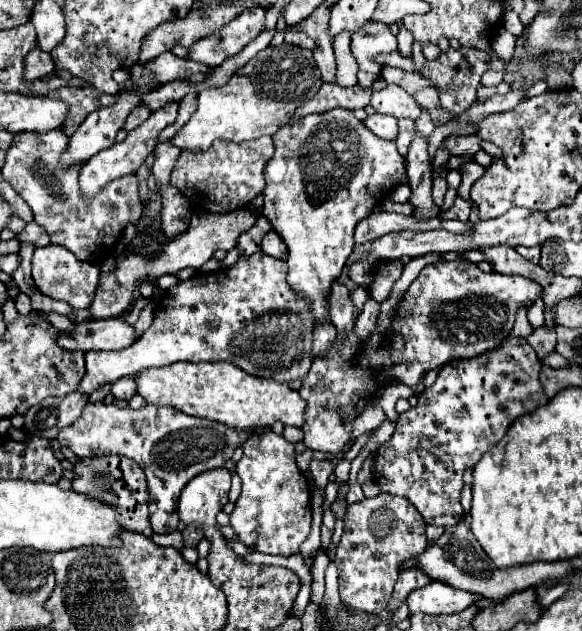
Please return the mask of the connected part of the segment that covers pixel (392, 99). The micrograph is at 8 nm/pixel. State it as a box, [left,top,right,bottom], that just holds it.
[371,84,421,118]

